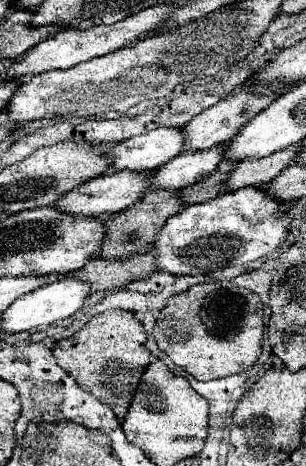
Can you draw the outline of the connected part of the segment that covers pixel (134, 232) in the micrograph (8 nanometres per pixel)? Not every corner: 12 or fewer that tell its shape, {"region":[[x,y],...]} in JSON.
{"region":[[147,191],[103,217],[97,257],[149,253],[165,219],[183,209],[173,191]]}

